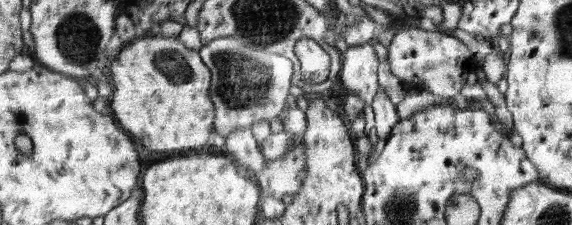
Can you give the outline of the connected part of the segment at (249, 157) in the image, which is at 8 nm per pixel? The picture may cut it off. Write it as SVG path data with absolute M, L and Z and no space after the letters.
M253 129L234 131L226 139L225 153L233 157L237 163L257 169L264 163L264 155L253 135Z

